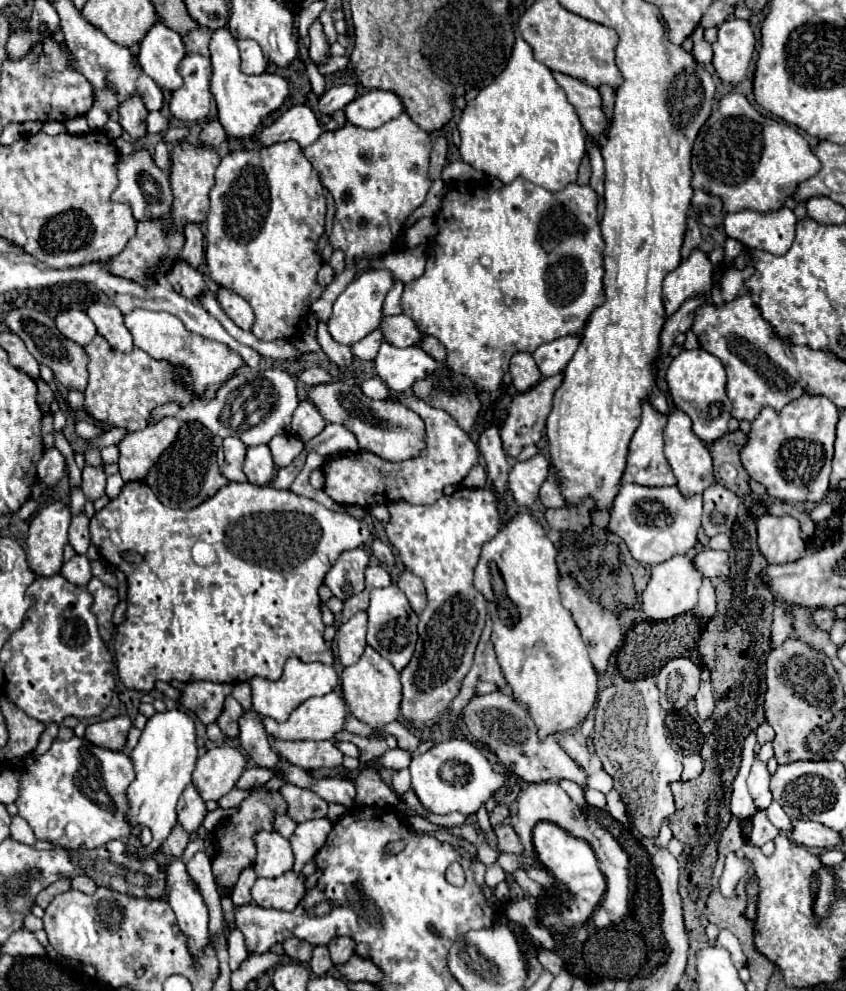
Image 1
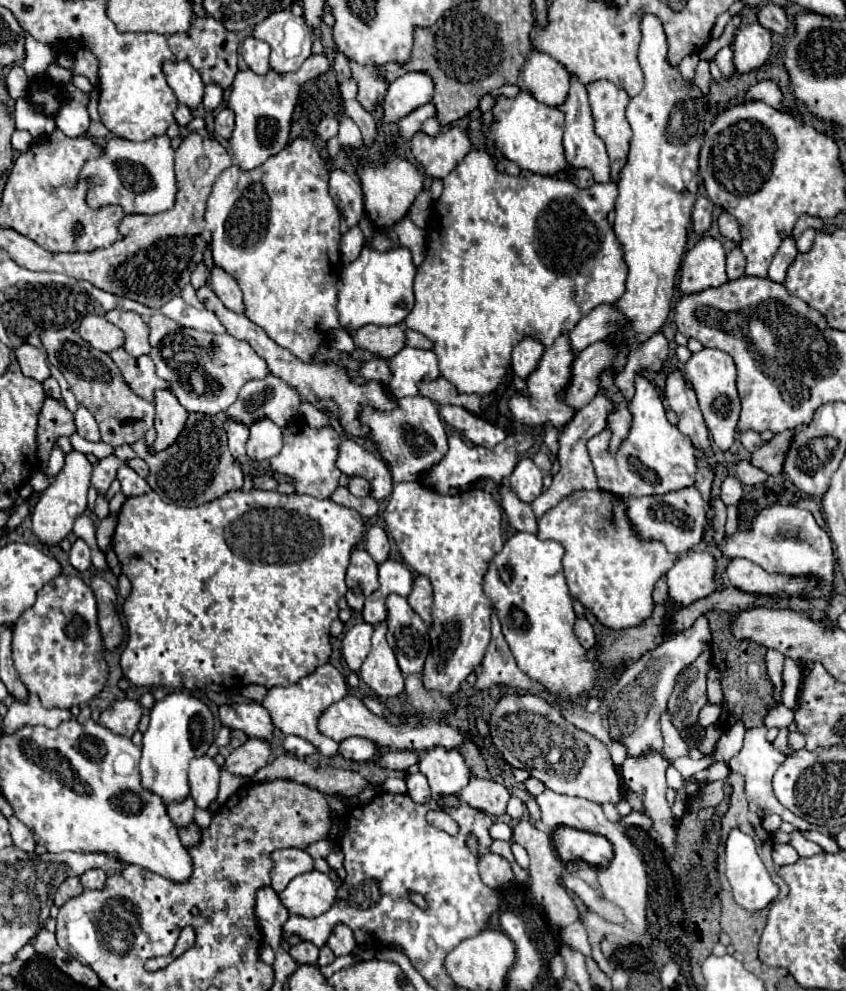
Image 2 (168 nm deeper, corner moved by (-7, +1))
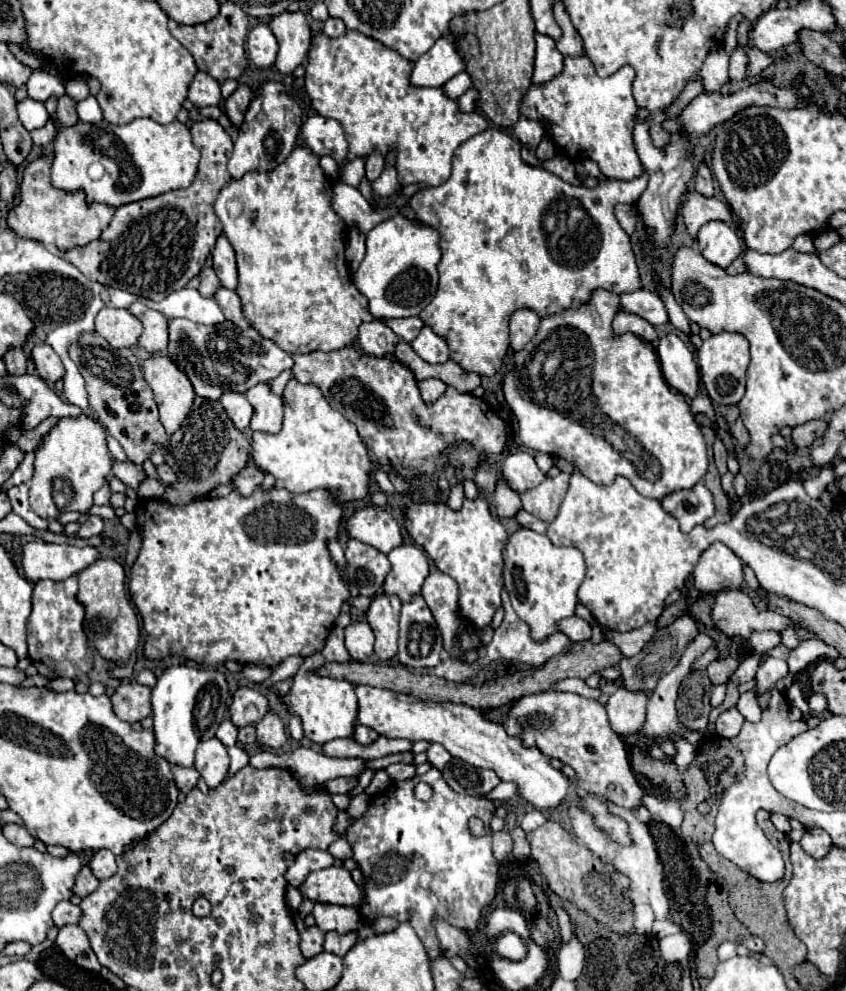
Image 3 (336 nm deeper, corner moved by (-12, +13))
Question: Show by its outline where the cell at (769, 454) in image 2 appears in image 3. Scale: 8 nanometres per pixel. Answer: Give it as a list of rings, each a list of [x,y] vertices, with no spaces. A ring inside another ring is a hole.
[[[818,419],[818,421],[808,421],[804,425],[798,425],[792,429],[792,445],[796,449],[804,449],[810,447],[816,439],[820,439],[826,433],[826,421]]]

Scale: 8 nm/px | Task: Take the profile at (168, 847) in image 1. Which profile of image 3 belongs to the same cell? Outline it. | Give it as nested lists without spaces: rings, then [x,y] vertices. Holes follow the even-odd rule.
[[[172,767],[172,773],[174,773],[174,781],[176,781],[176,787],[184,793],[184,795],[188,795],[196,785],[198,785],[198,779],[200,779],[200,775],[198,775],[198,771],[192,767],[192,769],[184,769],[184,767]]]

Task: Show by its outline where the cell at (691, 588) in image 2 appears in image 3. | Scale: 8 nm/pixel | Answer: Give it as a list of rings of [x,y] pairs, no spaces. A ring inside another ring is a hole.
[[[712,543],[702,551],[694,573],[694,587],[698,591],[722,591],[722,589],[742,589],[742,561],[724,543]]]

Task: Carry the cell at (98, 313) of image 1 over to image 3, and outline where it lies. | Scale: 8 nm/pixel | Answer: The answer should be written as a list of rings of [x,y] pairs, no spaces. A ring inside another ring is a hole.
[[[136,301],[128,307],[128,311],[140,319],[144,331],[138,339],[138,345],[142,349],[146,349],[148,353],[156,353],[156,351],[164,351],[166,343],[168,343],[168,319],[160,313],[154,311],[150,307],[146,307],[144,303]]]

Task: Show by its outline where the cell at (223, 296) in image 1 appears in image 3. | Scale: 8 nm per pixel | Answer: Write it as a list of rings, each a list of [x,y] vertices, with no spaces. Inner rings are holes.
[[[218,237],[216,247],[214,247],[214,269],[216,275],[220,279],[220,283],[226,289],[236,289],[238,287],[238,269],[236,269],[236,257],[234,257],[234,249],[228,243],[226,237]]]

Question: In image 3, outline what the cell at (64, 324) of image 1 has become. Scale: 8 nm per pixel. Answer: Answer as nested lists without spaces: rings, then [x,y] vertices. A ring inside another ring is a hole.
[[[104,307],[96,315],[96,333],[116,349],[134,347],[142,333],[142,323],[128,309]]]

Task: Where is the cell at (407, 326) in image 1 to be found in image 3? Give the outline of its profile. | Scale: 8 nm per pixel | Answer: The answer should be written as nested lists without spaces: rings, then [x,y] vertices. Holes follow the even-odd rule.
[[[378,319],[370,323],[362,323],[360,333],[362,333],[362,339],[358,337],[358,341],[362,349],[374,357],[394,355],[394,349],[400,343],[400,337],[396,337],[396,333],[392,333],[392,329],[388,329],[388,325]]]

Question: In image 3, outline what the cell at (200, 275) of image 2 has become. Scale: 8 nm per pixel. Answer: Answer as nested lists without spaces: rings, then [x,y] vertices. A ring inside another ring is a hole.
[[[212,267],[202,269],[198,291],[200,291],[204,297],[212,297],[212,295],[214,295],[214,291],[216,291],[218,287],[220,287],[220,281],[218,281],[218,277],[216,277],[214,269],[212,269]]]

